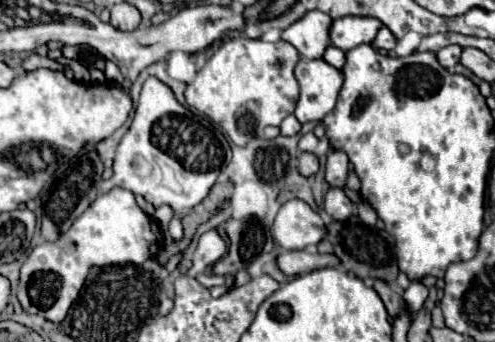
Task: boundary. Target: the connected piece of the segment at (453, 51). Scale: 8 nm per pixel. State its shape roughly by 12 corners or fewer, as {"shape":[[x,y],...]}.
{"shape":[[447,46],[437,52],[443,68],[459,62],[461,46]]}

